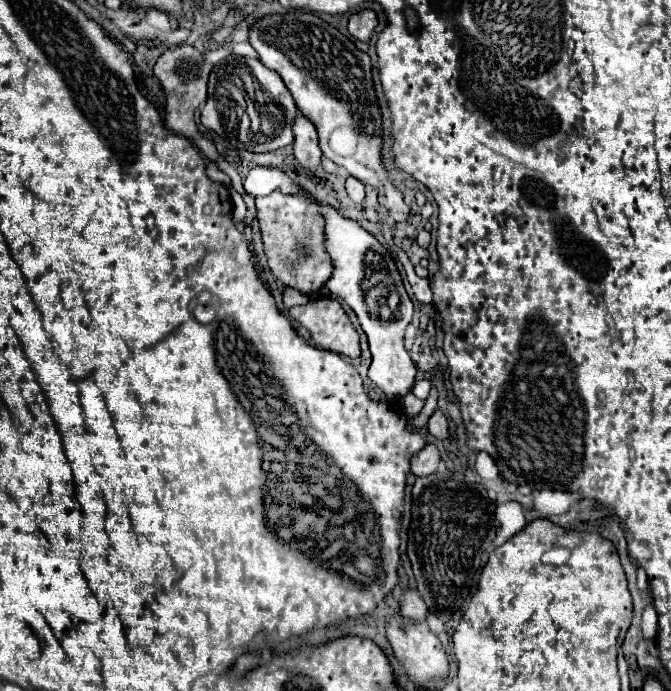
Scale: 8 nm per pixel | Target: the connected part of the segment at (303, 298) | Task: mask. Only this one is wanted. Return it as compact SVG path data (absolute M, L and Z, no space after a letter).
M286 288L284 290L284 306L286 308L292 308L296 304L306 304L310 298L304 294L304 292L298 292L298 290L292 290L292 288Z

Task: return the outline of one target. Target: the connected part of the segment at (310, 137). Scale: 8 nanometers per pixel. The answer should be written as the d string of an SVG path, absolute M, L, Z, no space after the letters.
M298 116L294 120L294 136L294 158L298 164L302 168L318 168L322 162L322 150L318 146L314 124L308 118Z

